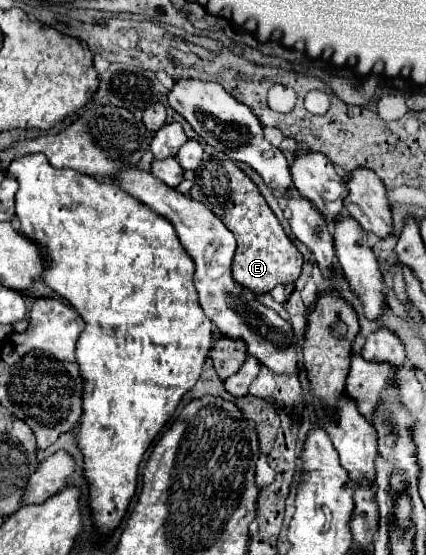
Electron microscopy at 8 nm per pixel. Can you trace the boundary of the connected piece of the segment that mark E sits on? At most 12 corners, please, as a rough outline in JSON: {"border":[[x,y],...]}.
{"border":[[205,159],[189,195],[235,235],[255,295],[299,279],[301,253],[237,165]]}

